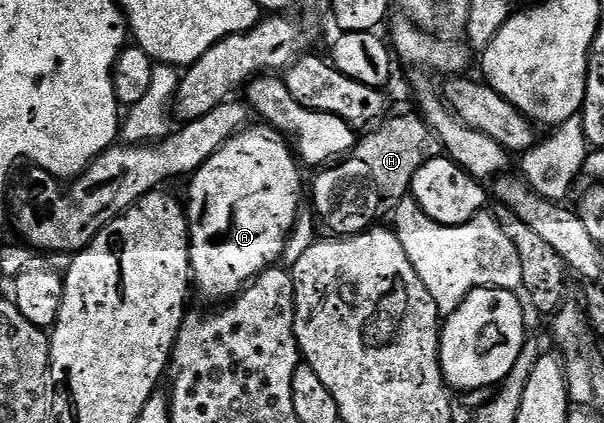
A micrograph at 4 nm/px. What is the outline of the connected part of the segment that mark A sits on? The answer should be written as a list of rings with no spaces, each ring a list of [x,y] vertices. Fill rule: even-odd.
[[[248,125],[190,176],[185,198],[187,232],[191,235],[191,277],[194,290],[207,299],[230,301],[257,275],[282,260],[287,240],[301,214],[301,164],[288,140],[270,125]]]

